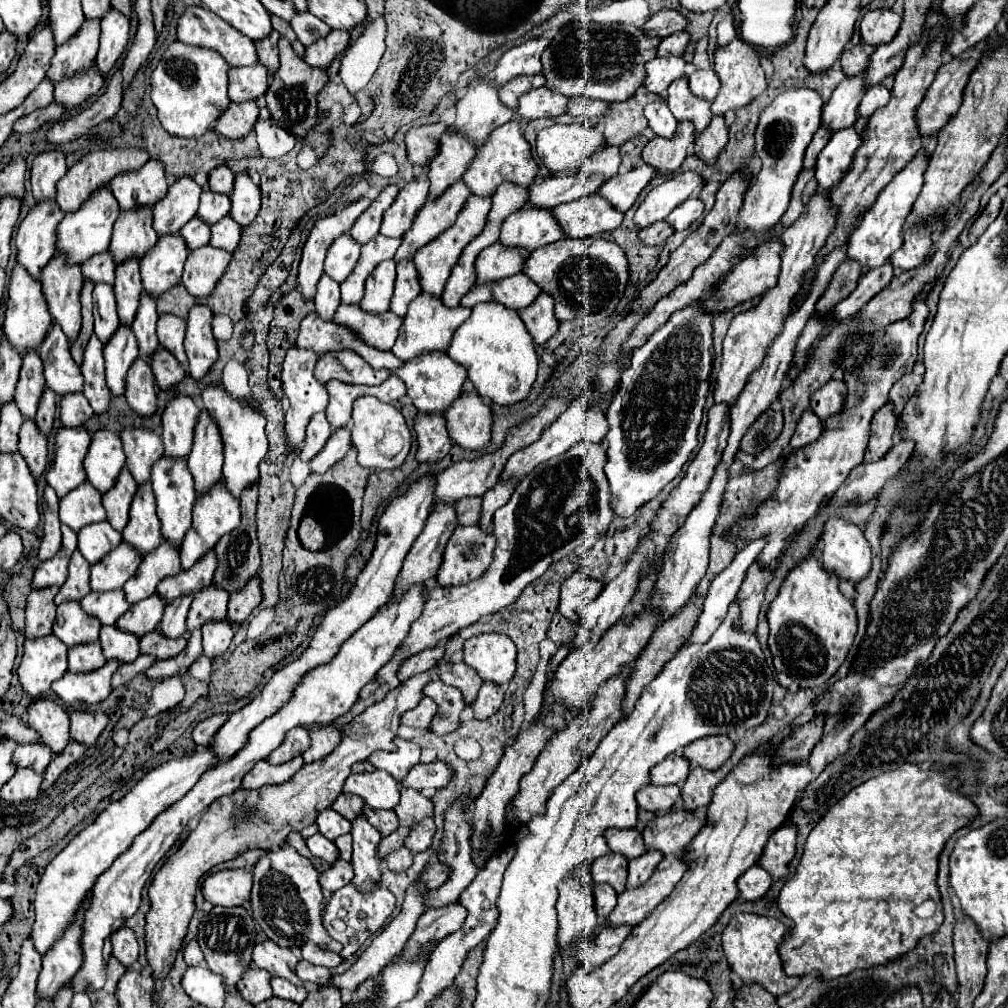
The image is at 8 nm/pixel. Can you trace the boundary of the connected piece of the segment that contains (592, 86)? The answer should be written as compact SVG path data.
M592 23L588 27L570 25L562 29L542 53L542 67L546 79L542 75L536 75L536 77L520 77L516 81L510 81L504 89L498 91L500 101L512 111L516 111L518 99L524 93L544 85L566 97L584 95L606 103L626 101L644 83L646 77L644 65L656 57L660 41L662 37L648 37L644 29L634 25L622 25L622 23L612 23L612 25Z

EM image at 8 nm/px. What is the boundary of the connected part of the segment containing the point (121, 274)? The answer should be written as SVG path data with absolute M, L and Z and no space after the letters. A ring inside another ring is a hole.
M120 265L120 269L116 269L114 293L116 293L120 323L124 327L132 327L142 295L138 265Z

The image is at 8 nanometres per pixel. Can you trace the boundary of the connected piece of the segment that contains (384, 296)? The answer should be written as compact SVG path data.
M382 261L372 275L366 281L366 293L364 293L364 301L360 303L362 311L370 313L370 315L380 315L386 313L390 307L390 297L394 291L394 279L396 279L396 271L394 271L394 261Z

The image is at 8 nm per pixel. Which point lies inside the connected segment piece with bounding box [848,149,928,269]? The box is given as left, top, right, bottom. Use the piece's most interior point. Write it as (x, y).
(879, 234)

